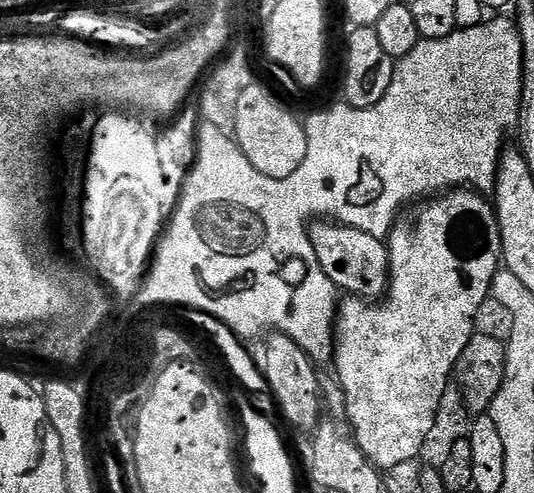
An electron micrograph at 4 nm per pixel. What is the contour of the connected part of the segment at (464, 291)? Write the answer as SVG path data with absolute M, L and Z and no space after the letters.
M453 189L441 193L419 205L413 206L403 217L397 219L396 226L387 237L388 245L388 284L387 301L365 302L359 297L348 297L339 304L334 324L334 368L340 378L339 390L344 396L343 418L348 418L352 426L351 438L360 447L360 451L370 463L381 472L391 472L403 463L412 463L421 458L424 438L434 426L435 415L439 411L443 395L450 390L449 381L453 378L459 358L475 332L475 315L484 301L490 297L492 278L502 267L502 241L500 240L500 226L496 220L496 208L488 203L483 194L472 189Z

